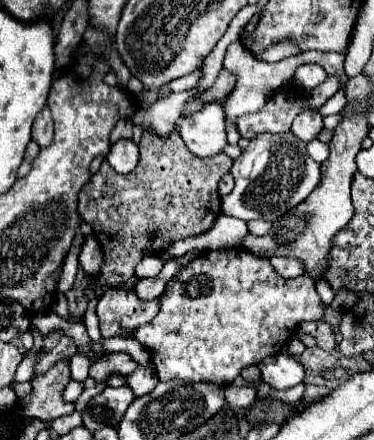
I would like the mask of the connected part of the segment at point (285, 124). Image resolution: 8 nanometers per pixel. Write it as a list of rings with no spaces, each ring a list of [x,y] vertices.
[[[288,90],[286,96],[284,94],[276,94],[272,96],[266,106],[262,108],[262,112],[256,114],[246,114],[238,118],[238,130],[242,134],[242,138],[254,138],[260,132],[288,132],[292,120],[302,112],[302,106],[298,102],[298,96]]]

